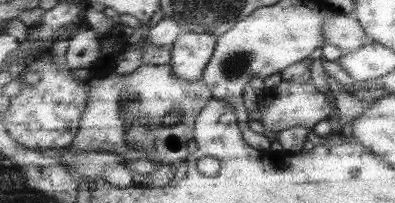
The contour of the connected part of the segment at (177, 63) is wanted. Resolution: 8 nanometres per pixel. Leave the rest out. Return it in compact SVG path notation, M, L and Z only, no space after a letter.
M183 32L175 42L171 66L175 74L183 80L197 82L205 78L205 70L217 52L217 36Z

